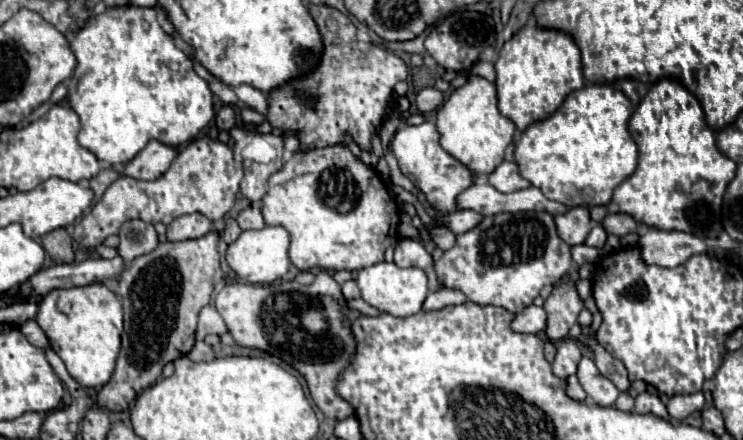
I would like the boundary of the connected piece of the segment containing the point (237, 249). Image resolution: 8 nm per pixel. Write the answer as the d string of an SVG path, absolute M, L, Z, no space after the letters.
M264 226L262 230L244 230L232 244L228 244L226 262L242 280L250 284L272 284L274 280L280 280L290 268L288 246L290 246L290 236L282 226Z

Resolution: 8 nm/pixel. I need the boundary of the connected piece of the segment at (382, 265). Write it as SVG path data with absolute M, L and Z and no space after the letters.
M378 262L374 266L360 270L356 282L364 302L378 308L380 312L400 318L420 312L428 294L428 278L420 268L398 268L394 262Z

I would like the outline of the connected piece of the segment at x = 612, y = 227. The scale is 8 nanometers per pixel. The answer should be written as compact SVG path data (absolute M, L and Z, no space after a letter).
M608 214L602 226L608 230L608 234L616 234L616 236L626 236L638 230L638 222L628 214Z

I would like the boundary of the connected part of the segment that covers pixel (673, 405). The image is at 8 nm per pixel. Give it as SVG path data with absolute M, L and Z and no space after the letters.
M696 392L696 394L676 394L668 400L666 404L670 418L682 422L684 418L688 418L692 412L698 412L704 408L704 394Z

